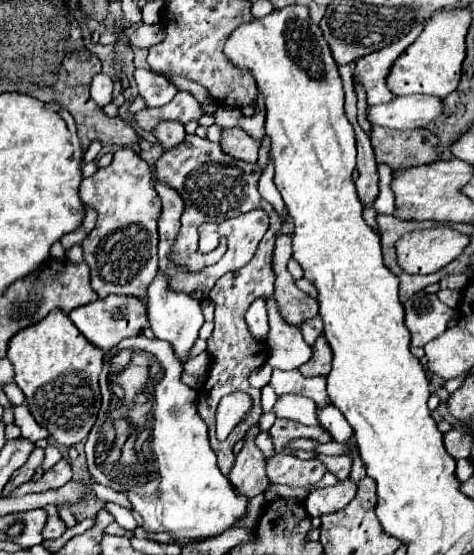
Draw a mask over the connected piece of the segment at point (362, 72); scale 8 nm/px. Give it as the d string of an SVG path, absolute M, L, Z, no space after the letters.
M415 27L405 37L387 45L385 49L357 59L355 75L359 77L359 81L363 83L363 87L367 91L369 105L381 105L381 103L389 103L395 99L395 95L387 89L389 71L391 71L393 63L397 61L397 57L419 37L421 29L423 27Z

